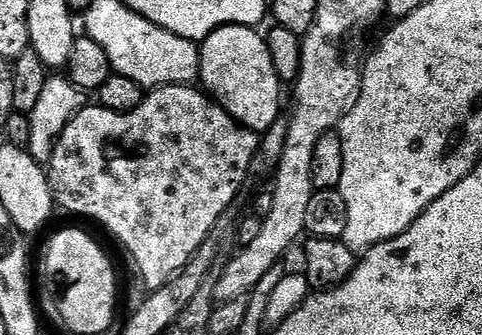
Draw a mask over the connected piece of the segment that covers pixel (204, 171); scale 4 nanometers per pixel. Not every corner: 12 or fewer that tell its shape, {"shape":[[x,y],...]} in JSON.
{"shape":[[200,87],[86,106],[47,171],[152,290],[259,147]]}

